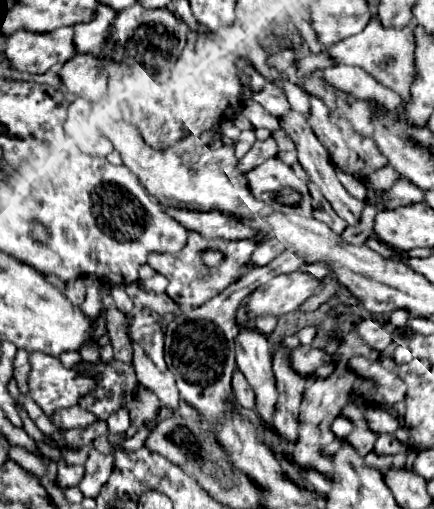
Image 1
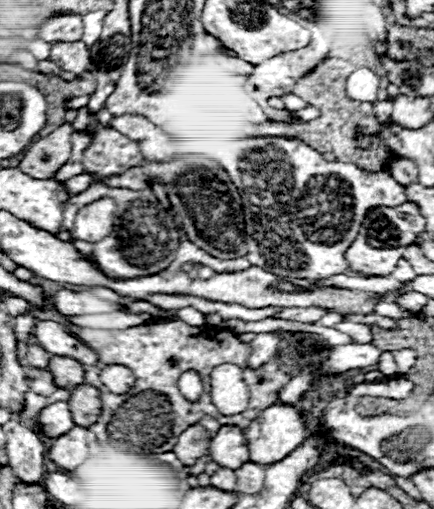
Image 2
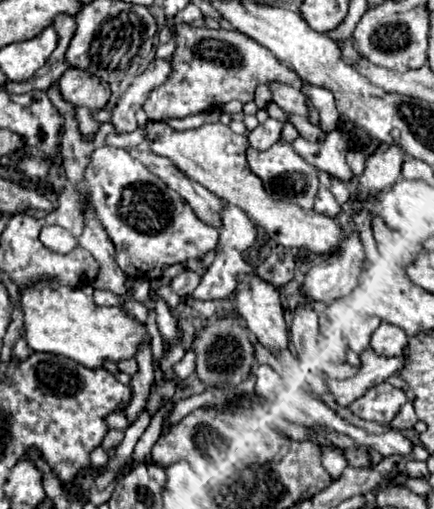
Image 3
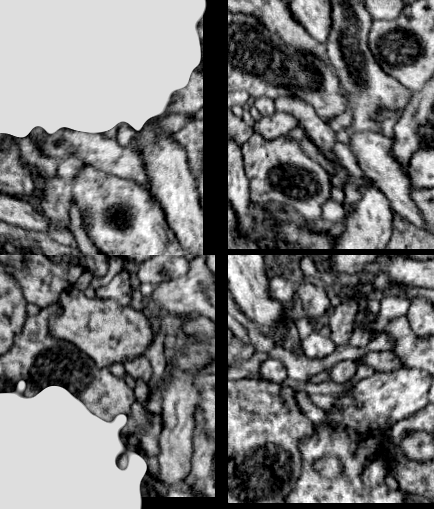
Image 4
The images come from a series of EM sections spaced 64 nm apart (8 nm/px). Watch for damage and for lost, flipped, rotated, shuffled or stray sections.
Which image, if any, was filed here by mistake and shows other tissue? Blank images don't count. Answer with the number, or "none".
2

